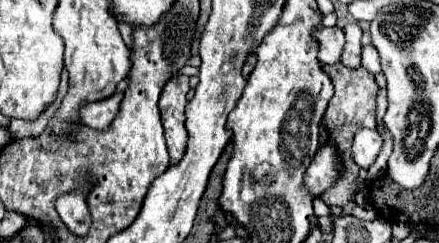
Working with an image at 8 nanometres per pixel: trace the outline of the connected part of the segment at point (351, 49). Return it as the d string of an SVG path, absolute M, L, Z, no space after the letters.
M356 22L344 26L346 32L346 48L342 56L342 64L348 68L360 68L362 64L362 30Z

